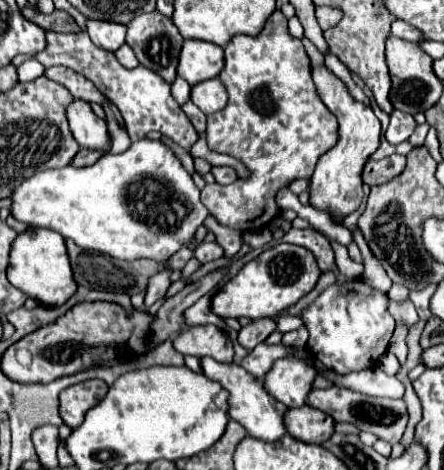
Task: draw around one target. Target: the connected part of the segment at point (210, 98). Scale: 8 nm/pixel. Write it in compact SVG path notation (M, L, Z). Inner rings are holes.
M210 79L210 81L202 81L202 83L194 85L190 99L196 103L196 107L204 115L210 115L210 113L224 109L224 105L228 101L228 93L220 79Z

